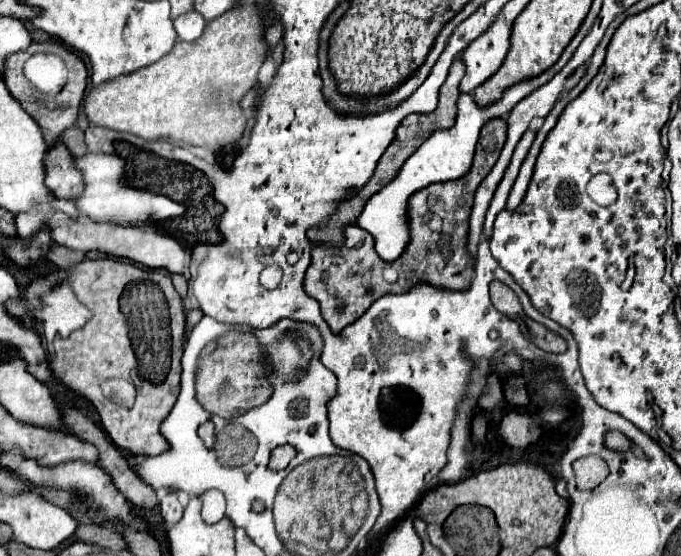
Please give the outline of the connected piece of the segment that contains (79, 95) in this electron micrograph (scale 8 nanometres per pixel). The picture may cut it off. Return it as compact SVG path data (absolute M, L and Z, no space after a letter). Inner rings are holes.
M55 41L33 43L29 49L13 53L13 55L7 59L7 71L5 71L3 79L5 79L5 85L7 85L7 89L11 91L11 95L13 95L13 97L23 105L23 109L41 125L43 135L45 135L45 141L49 143L49 147L53 147L53 143L55 143L69 127L75 125L75 121L77 121L77 117L79 117L79 107L81 107L81 101L83 101L85 85L87 85L87 67L85 67L85 63L83 63L75 53L71 53L69 49L65 49L61 43L55 43ZM35 53L55 53L55 55L59 55L59 57L65 61L67 71L69 71L69 77L67 77L65 87L63 87L57 95L45 95L45 93L37 91L37 89L27 81L27 77L25 77L25 73L23 73L23 65L25 65L25 61L27 61L31 55L35 55Z

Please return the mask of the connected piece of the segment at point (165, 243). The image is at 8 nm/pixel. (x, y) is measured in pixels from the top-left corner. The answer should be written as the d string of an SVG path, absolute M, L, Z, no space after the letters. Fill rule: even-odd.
M55 215L47 223L49 223L47 227L51 229L53 241L57 245L67 247L67 249L75 249L75 251L83 251L83 253L99 251L99 253L105 253L109 257L127 259L131 263L139 263L139 265L149 267L149 269L167 269L169 273L179 273L179 275L183 275L187 265L189 265L189 255L181 249L181 245L175 239L167 237L167 235L155 233L153 229L93 223L85 215L79 215L77 221L69 219L67 215Z

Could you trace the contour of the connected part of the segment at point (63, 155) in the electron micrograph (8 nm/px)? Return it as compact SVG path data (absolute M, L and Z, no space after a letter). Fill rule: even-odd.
M61 141L55 143L55 147L47 153L45 157L45 167L47 167L47 177L45 185L59 195L59 199L69 199L75 201L81 191L83 191L83 175L77 171L75 159L69 153L67 147L63 147Z

